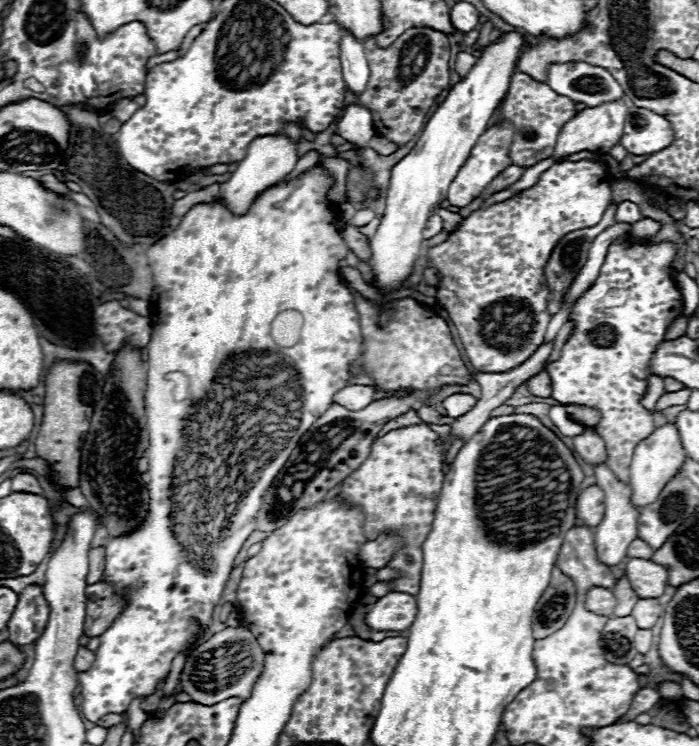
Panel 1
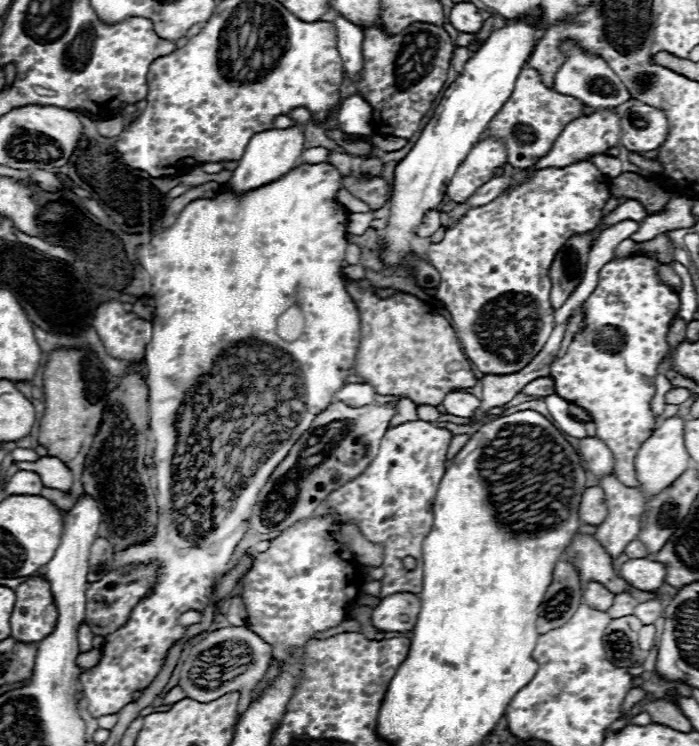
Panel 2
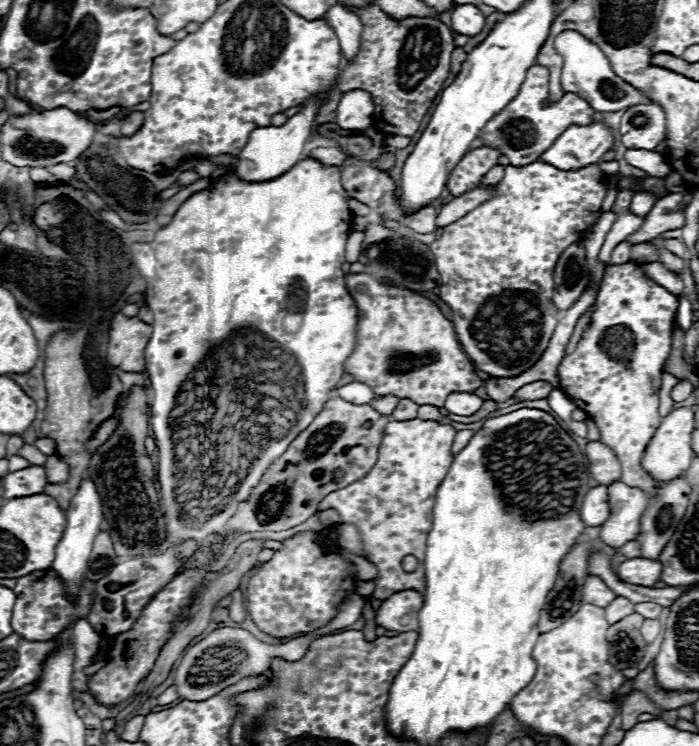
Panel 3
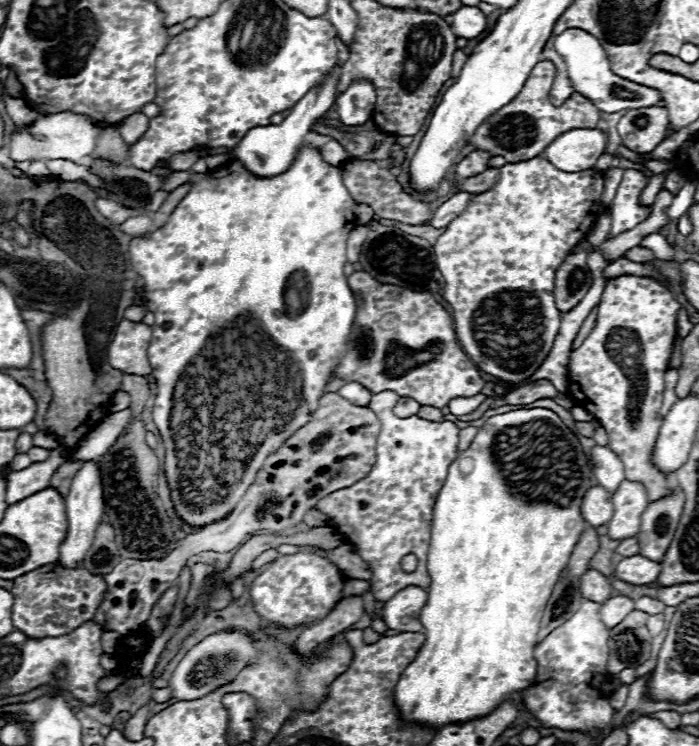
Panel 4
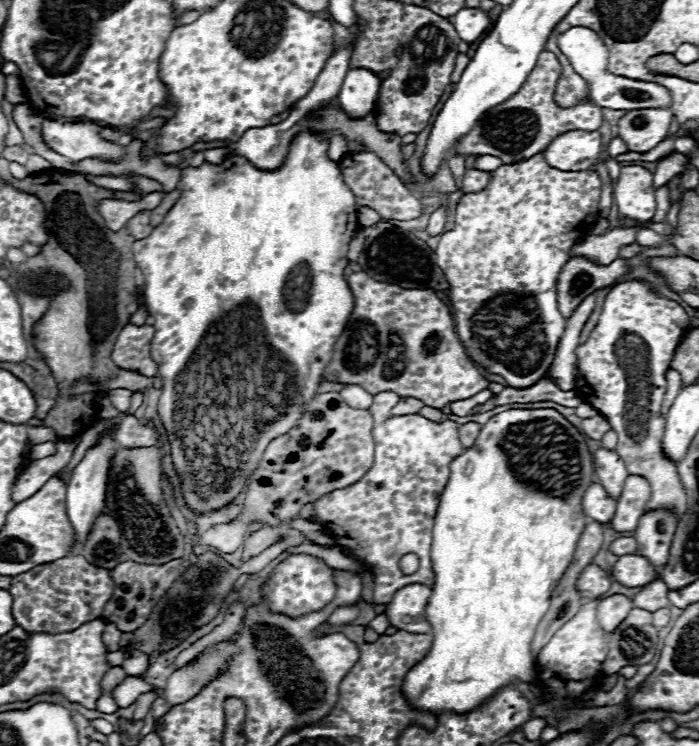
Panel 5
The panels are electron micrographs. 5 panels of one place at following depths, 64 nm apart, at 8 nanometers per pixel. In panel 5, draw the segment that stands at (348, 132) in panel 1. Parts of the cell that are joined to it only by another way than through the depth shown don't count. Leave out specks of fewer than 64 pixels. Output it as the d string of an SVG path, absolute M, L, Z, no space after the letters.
M350 68L342 82L338 102L340 106L344 106L344 110L348 110L352 118L362 118L374 108L378 90L380 78L372 70Z

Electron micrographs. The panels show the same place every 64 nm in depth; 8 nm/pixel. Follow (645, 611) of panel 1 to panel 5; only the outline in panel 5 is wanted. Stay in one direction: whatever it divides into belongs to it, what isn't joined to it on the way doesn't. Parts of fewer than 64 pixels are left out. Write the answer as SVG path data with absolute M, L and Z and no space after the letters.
M662 578L652 580L648 586L644 586L636 596L634 596L634 606L640 606L644 610L656 612L660 608L668 608L668 586L662 582Z

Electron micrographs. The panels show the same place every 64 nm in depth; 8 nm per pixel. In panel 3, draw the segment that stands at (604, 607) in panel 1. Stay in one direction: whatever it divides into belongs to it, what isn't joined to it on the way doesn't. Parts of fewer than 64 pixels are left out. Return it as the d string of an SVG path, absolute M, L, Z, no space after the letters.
M586 576L586 582L582 586L582 600L590 602L594 606L608 606L612 602L612 598L616 598L616 594L604 584L602 578L598 576Z

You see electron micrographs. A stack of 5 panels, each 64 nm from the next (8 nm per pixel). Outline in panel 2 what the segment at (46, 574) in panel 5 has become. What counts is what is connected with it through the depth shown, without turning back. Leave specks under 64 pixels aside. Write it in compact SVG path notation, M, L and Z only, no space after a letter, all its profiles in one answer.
M30 576L16 588L16 604L10 616L12 638L18 642L44 640L58 622L58 608L46 576Z

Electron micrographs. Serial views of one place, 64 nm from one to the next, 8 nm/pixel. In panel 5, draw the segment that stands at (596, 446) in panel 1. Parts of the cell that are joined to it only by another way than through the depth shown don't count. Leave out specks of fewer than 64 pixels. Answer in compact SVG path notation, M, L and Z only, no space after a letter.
M606 448L596 450L592 456L594 456L594 470L598 482L608 490L608 494L612 494L614 500L618 500L624 488L624 480L628 478L628 470L622 458L616 452Z

